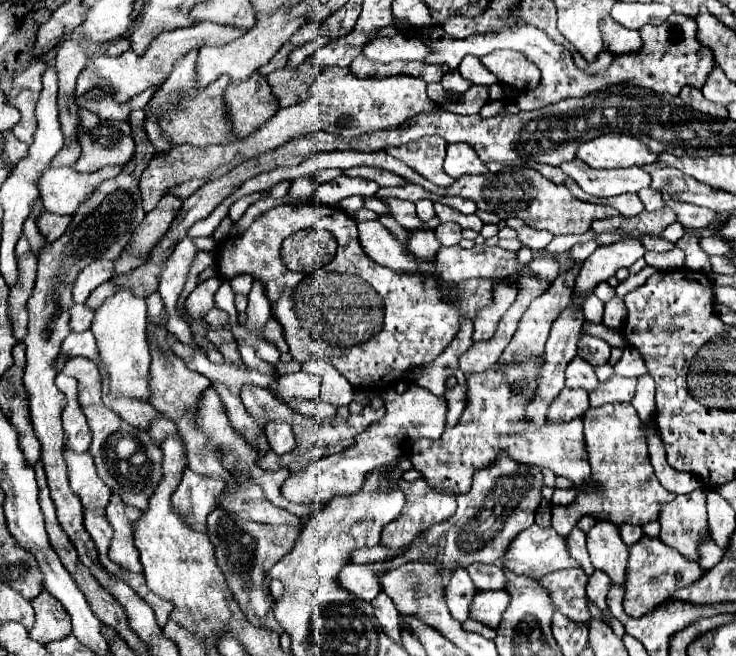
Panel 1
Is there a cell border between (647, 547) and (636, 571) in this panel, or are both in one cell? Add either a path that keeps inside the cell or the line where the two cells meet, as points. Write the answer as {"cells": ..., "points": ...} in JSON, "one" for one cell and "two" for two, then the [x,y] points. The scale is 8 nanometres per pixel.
{"cells":"one","points":[[643,554]]}

